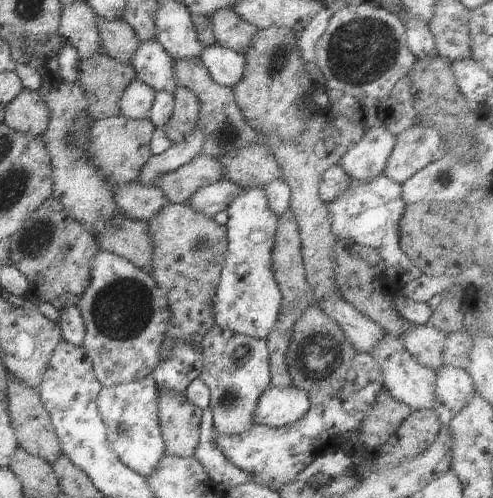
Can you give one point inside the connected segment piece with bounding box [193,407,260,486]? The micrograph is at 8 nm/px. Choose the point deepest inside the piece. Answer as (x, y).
(222, 471)

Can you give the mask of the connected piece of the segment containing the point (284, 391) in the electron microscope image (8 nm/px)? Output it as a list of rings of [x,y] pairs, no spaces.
[[[270,385],[260,396],[254,412],[254,425],[282,427],[298,422],[310,410],[310,398],[296,386]]]

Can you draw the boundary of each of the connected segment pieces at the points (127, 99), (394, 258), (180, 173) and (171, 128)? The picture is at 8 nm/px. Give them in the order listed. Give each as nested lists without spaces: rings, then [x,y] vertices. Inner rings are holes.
[[[136,77],[120,96],[118,106],[122,110],[122,115],[132,120],[149,120],[156,93],[154,88],[150,88]]]
[[[385,173],[372,182],[350,179],[348,188],[332,202],[328,202],[332,234],[338,241],[356,243],[378,250],[387,267],[395,268],[397,274],[412,274],[412,280],[423,272],[404,254],[399,242],[399,226],[407,203],[402,196],[402,185],[388,178]]]
[[[200,154],[178,170],[154,178],[153,186],[162,190],[170,203],[178,204],[188,203],[190,196],[202,186],[210,186],[218,181],[224,181],[222,164],[219,160]]]
[[[181,86],[176,87],[173,97],[173,113],[164,132],[172,144],[180,144],[197,127],[200,103],[188,88]]]

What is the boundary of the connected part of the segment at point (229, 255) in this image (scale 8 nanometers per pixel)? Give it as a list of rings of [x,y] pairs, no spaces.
[[[242,187],[227,212],[228,246],[213,304],[215,325],[234,334],[264,340],[275,328],[282,300],[272,272],[278,217],[268,208],[265,189],[258,187]]]

